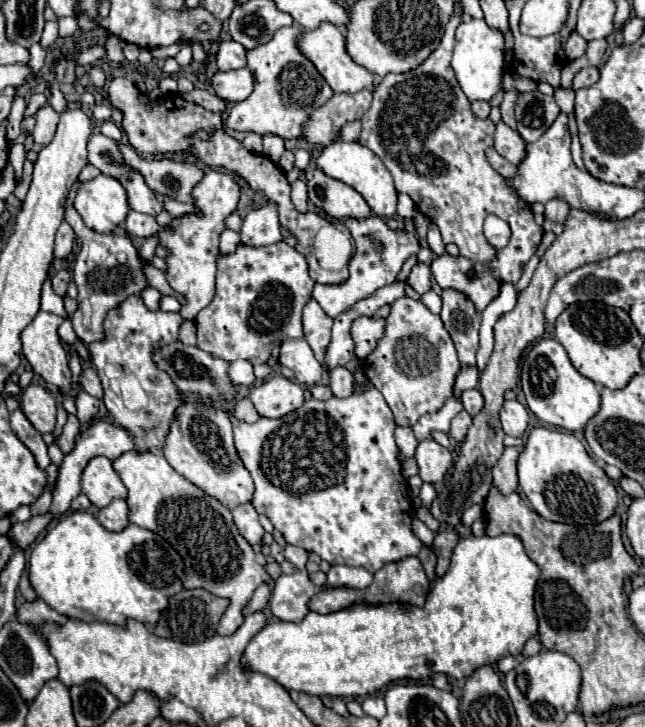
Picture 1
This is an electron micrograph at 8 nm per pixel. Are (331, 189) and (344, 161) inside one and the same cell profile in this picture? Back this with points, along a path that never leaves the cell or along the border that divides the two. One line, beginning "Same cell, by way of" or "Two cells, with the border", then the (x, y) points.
Two cells, with the border (314, 168), (320, 168), (331, 178), (341, 180), (341, 182), (345, 182), (345, 184), (355, 188), (369, 205), (372, 215)

